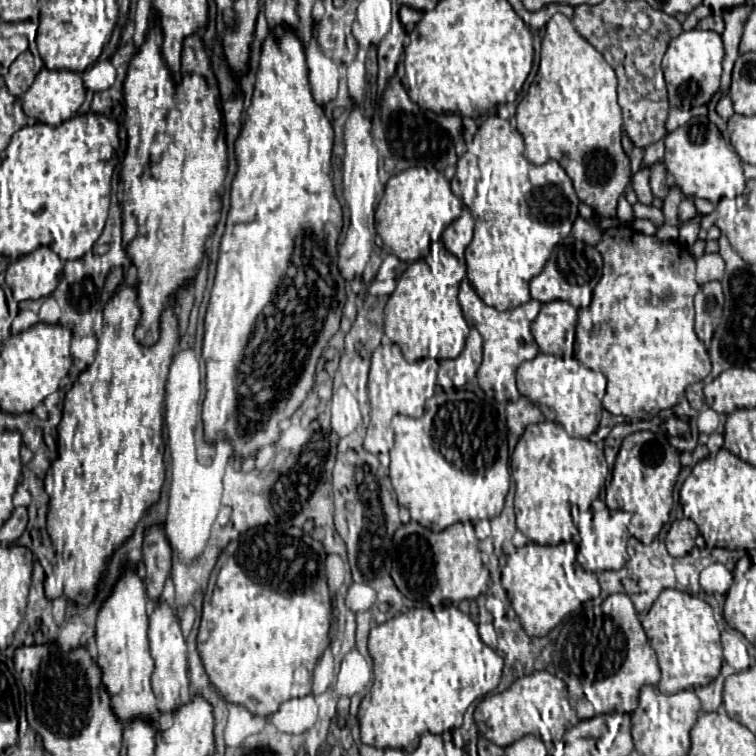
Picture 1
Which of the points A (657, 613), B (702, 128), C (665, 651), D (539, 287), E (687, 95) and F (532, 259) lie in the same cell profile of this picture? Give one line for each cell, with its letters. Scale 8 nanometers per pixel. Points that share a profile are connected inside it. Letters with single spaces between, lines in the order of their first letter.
A C
B
D
E
F

